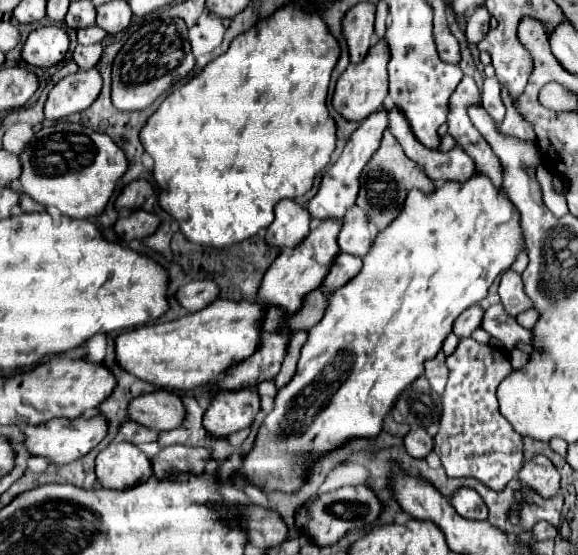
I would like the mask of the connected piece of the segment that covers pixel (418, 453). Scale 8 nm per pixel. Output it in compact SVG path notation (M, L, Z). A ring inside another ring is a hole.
M411 429L405 439L405 449L411 457L415 459L423 459L433 451L433 439L429 437L429 433L425 429Z

